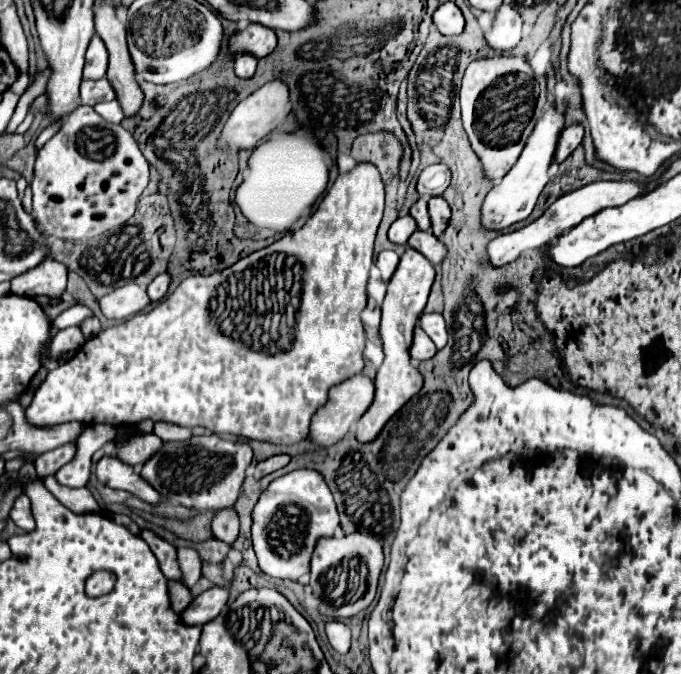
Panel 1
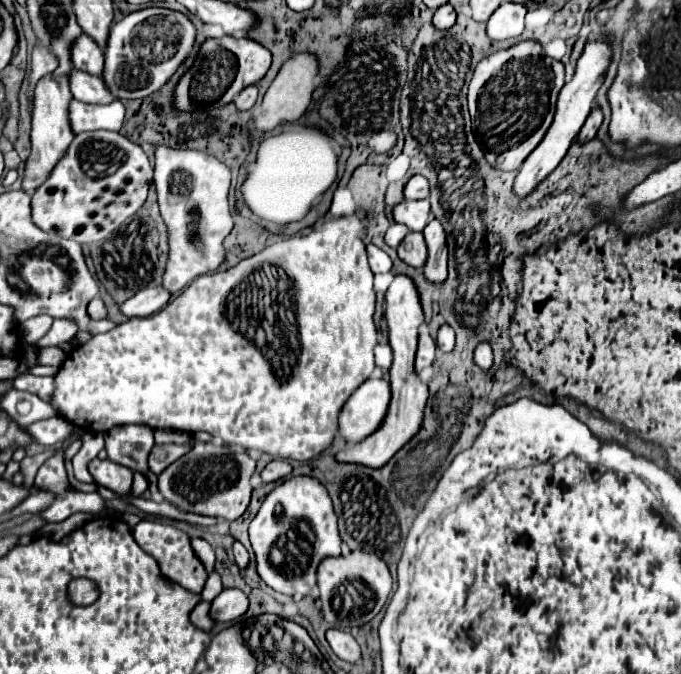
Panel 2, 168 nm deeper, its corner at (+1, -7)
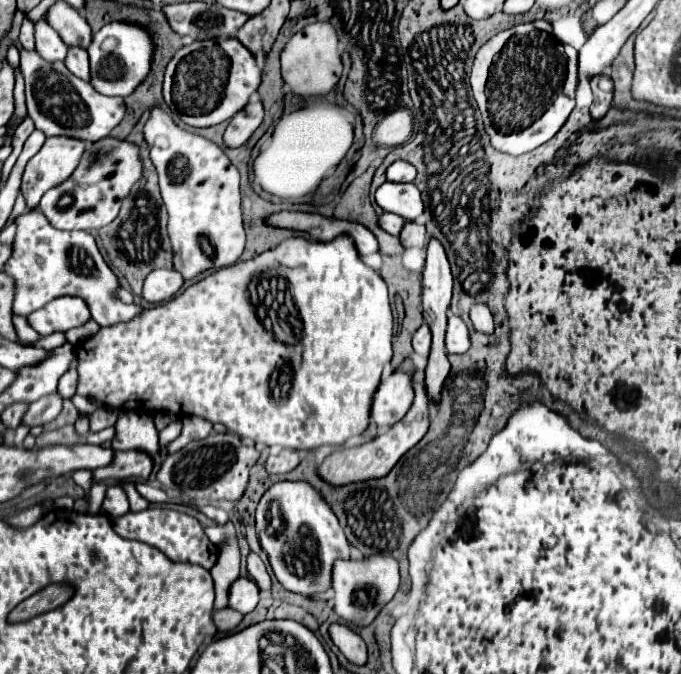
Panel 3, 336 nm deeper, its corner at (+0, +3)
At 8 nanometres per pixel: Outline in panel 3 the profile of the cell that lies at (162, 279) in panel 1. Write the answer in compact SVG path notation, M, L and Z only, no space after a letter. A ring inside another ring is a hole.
M154 106L150 112L144 126L144 140L150 146L150 158L160 176L162 200L170 216L168 234L174 246L174 268L184 276L184 280L192 280L206 270L232 266L240 258L246 242L240 214L238 170L220 146L178 128L172 116L160 106ZM202 236L206 236L212 244L212 258L200 246Z

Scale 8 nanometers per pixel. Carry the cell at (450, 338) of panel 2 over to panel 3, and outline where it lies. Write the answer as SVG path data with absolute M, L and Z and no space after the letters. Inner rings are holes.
M458 316L448 318L448 332L446 332L446 350L450 354L464 354L470 348L470 334Z

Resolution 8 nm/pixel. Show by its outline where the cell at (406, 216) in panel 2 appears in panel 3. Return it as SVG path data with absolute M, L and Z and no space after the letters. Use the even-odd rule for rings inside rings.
M384 182L378 186L374 200L384 212L394 212L404 220L416 220L424 212L420 190L412 182Z

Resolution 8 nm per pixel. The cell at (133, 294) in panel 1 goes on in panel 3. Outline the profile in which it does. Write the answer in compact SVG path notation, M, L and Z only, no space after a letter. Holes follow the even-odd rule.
M154 270L148 274L148 278L144 282L142 296L148 302L160 304L160 302L174 298L178 294L178 290L182 288L182 284L184 284L184 278L176 270Z

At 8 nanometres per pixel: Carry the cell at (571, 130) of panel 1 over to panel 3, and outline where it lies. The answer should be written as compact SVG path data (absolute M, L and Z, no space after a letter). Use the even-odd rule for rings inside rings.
M600 74L590 78L590 84L594 92L594 104L590 106L590 114L594 120L600 120L612 106L612 80Z

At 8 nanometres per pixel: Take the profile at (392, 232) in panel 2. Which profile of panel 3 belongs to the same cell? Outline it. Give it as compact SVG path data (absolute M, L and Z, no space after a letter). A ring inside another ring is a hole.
M384 212L380 218L378 218L378 224L384 232L392 234L392 236L398 236L402 226L404 226L404 218L398 216L398 214L390 214L390 212Z

